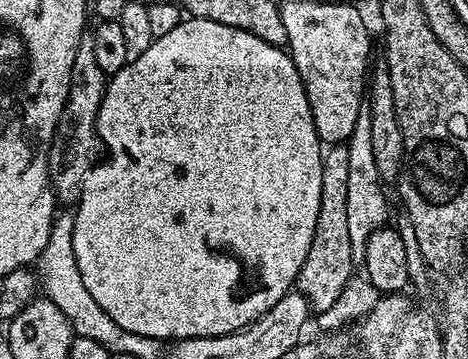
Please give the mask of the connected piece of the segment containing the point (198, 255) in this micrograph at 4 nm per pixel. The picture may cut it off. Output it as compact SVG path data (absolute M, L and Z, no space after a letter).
M187 17L176 28L172 28L172 32L155 38L142 56L137 60L127 62L124 69L113 74L107 81L104 100L100 104L100 112L98 113L96 134L99 139L102 137L102 142L106 145L107 152L110 153L110 159L107 162L100 163L99 166L98 163L91 165L88 176L84 180L82 201L78 203L73 211L72 249L76 252L76 264L80 264L80 276L84 280L84 285L88 288L89 294L94 297L96 304L100 304L100 308L104 308L104 312L108 312L108 316L112 316L112 320L116 320L116 324L120 324L120 328L128 328L128 332L133 334L159 340L167 340L166 338L170 338L169 340L203 338L204 336L215 338L216 336L231 334L250 325L261 314L268 312L272 308L272 304L276 304L276 300L280 300L286 294L291 293L292 287L298 281L300 268L304 264L304 256L308 256L308 248L312 248L312 236L316 232L316 220L320 216L320 196L322 195L320 180L322 179L324 143L318 139L316 124L312 120L312 112L308 108L308 96L300 72L283 47L268 44L264 40L260 40L260 36L250 34L248 30L237 30L231 26L216 24L212 20L204 20L203 18Z

